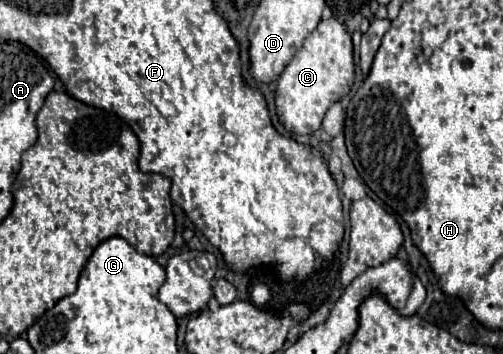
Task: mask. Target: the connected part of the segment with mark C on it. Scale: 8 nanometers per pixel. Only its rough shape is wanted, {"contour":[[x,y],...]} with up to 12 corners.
{"contour":[[321,20],[277,80],[285,130],[313,134],[355,78],[351,34]]}

